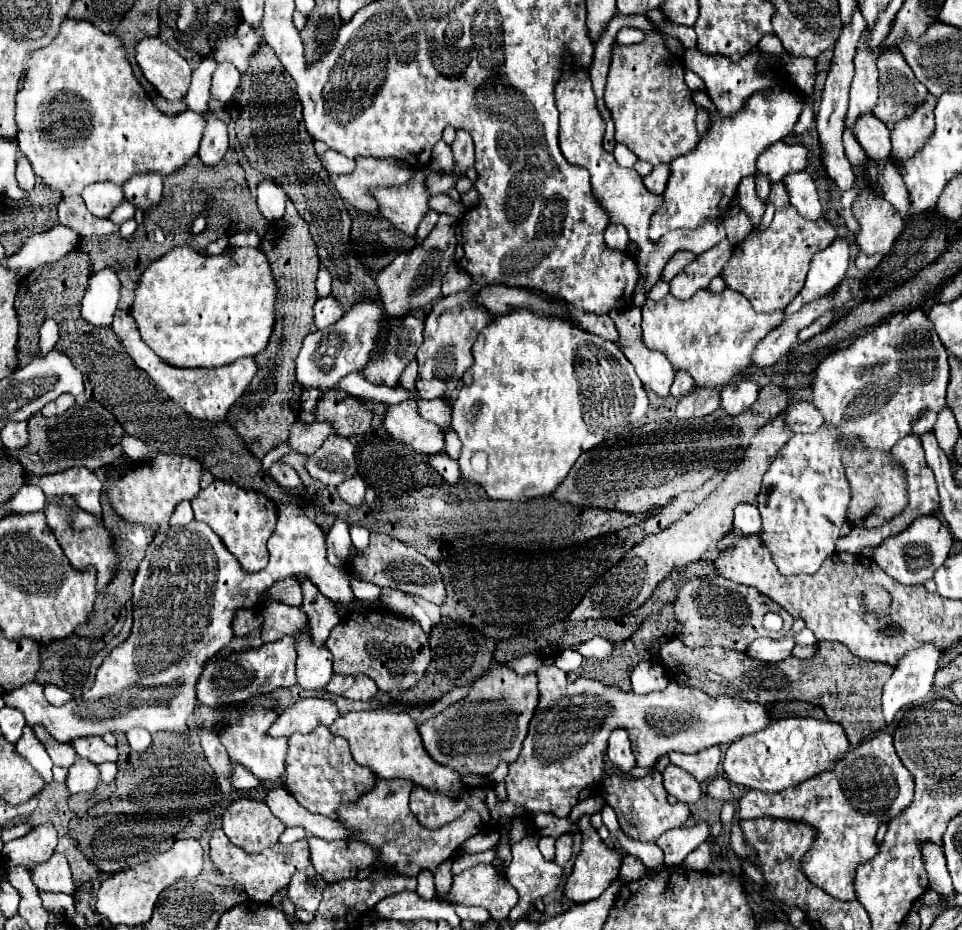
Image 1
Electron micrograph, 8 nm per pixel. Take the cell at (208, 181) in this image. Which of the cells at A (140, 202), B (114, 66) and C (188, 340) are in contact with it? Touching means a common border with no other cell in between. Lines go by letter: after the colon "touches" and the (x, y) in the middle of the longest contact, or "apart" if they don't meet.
A: touches (161, 197)
B: touches (181, 167)
C: touches (156, 260)

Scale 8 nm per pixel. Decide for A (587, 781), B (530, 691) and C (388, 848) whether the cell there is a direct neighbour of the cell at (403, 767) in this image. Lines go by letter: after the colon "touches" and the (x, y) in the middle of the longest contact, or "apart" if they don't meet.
A: touches (439, 791)
B: touches (433, 758)
C: touches (397, 777)

